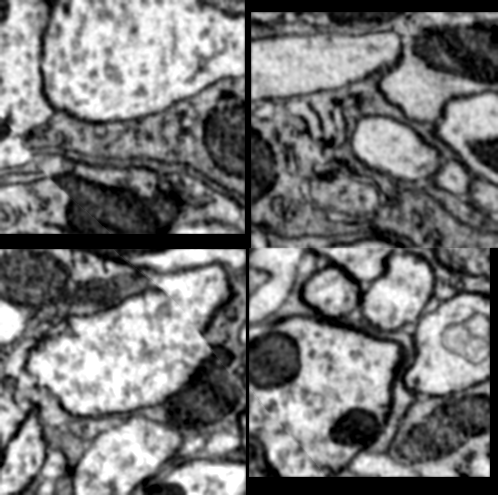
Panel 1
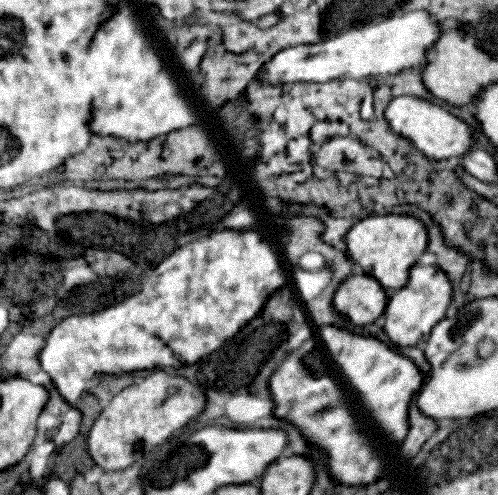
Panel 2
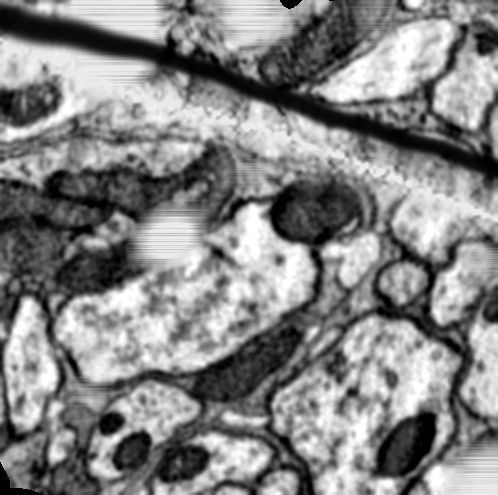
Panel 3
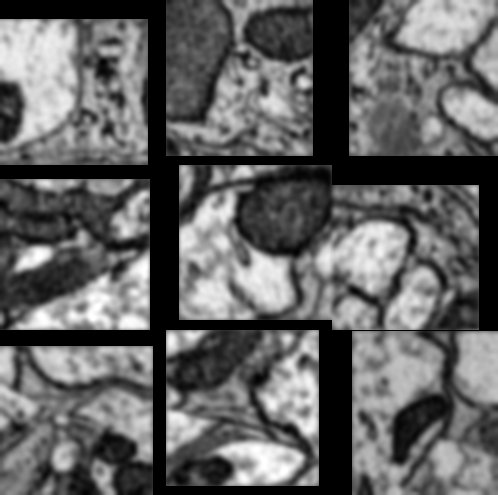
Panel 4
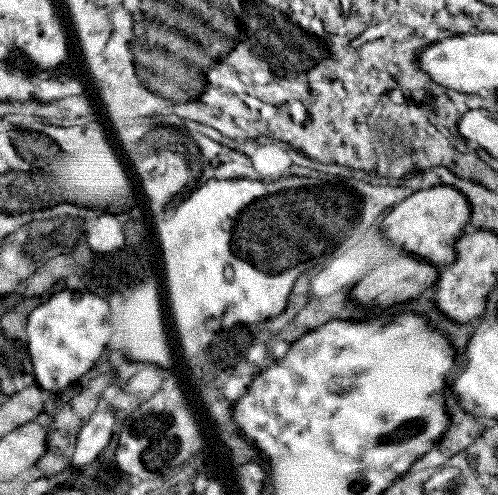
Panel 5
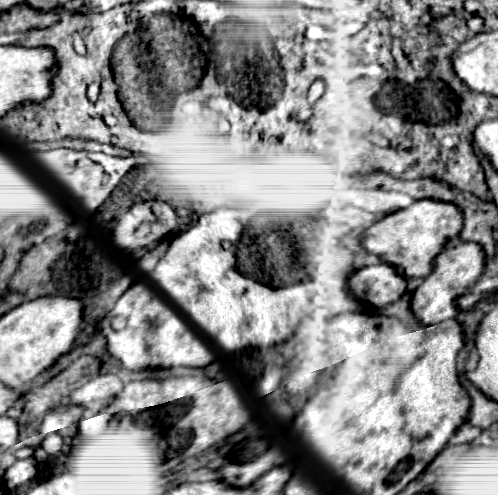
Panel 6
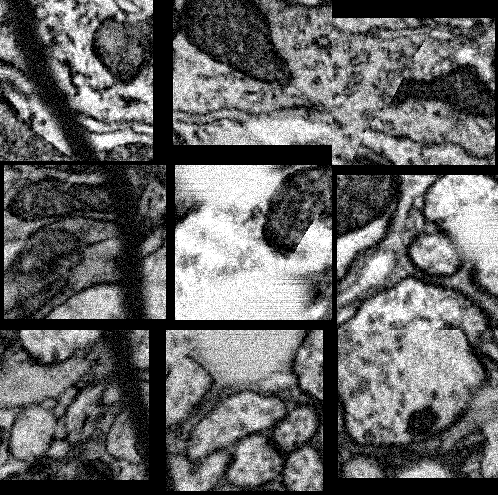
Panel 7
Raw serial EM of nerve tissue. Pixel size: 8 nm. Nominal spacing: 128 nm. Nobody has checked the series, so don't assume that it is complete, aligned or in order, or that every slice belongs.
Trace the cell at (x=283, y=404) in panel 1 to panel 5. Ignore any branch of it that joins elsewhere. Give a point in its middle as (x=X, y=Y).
(x=343, y=416)

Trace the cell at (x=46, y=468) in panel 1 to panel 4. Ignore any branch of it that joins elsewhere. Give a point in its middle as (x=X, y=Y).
(x=66, y=455)

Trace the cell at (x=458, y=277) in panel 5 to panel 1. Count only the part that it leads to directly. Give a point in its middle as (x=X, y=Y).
(x=398, y=297)

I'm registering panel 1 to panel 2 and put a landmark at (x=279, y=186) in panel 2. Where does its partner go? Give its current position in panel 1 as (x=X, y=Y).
(x=282, y=188)

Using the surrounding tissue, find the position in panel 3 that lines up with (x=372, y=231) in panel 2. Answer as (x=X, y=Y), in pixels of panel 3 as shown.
(x=399, y=223)

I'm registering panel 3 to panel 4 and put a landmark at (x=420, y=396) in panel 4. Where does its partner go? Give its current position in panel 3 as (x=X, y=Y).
(x=433, y=401)

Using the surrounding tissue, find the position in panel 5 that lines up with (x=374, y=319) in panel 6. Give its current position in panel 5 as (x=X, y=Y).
(x=410, y=303)

